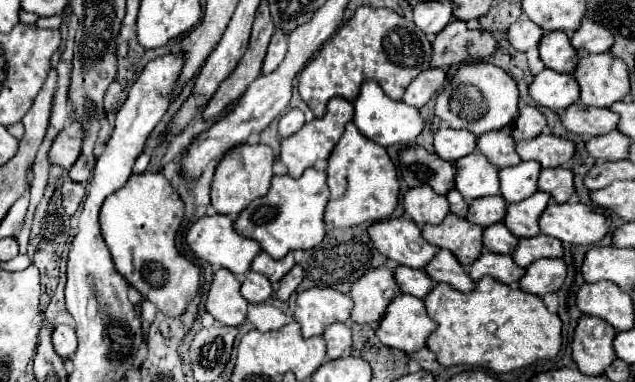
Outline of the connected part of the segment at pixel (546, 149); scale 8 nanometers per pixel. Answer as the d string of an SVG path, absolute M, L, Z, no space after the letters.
M542 133L536 139L516 143L516 151L524 161L534 159L544 169L548 169L548 167L560 167L568 159L572 159L576 153L576 143L564 137L556 137L552 133Z

